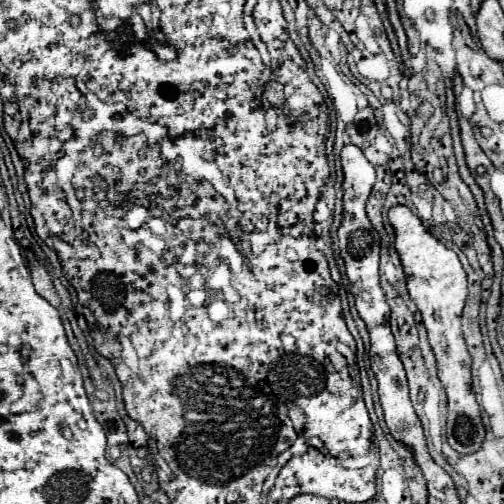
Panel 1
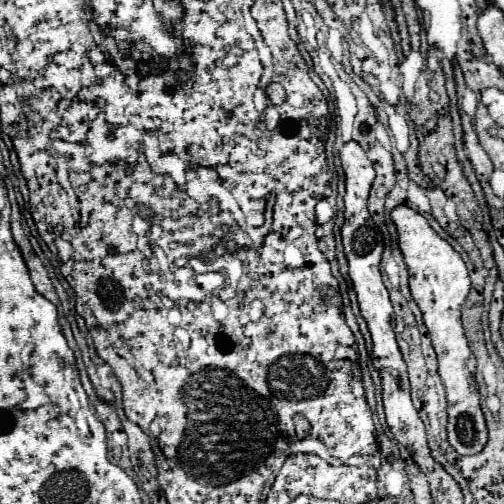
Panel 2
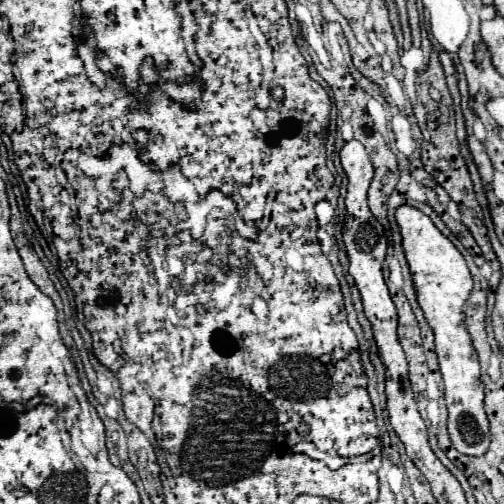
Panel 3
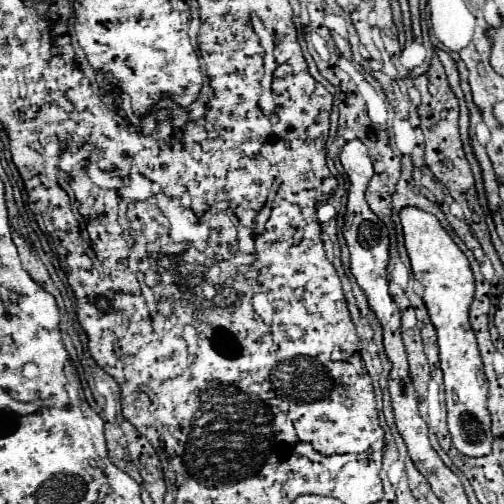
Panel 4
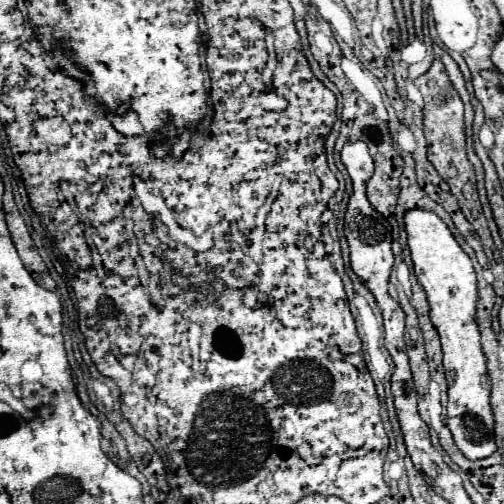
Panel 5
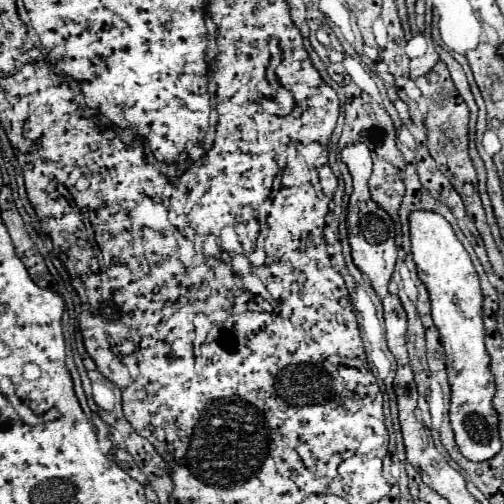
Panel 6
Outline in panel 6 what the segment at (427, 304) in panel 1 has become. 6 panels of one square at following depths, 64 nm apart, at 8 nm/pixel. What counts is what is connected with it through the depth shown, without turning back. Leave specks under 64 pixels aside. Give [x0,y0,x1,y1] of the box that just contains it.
[410,212,500,462]

